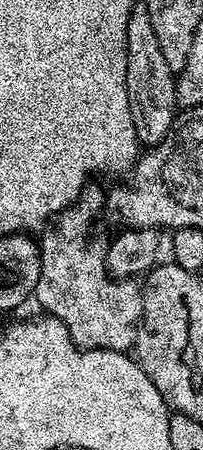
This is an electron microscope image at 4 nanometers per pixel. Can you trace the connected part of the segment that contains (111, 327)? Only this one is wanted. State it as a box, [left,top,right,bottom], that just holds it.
[33,186,142,353]

